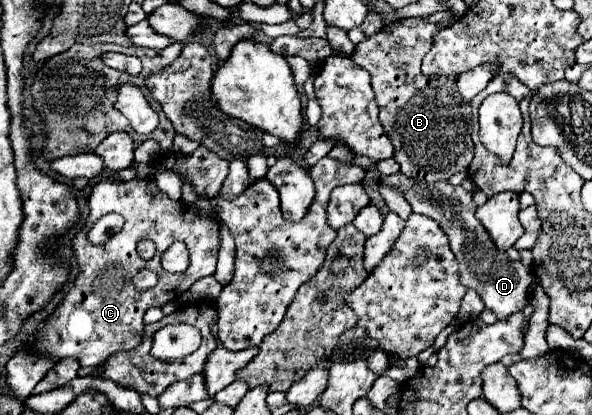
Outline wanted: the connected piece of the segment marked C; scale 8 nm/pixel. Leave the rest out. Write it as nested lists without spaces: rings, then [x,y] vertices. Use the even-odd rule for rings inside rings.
[[[102,180],[92,188],[88,198],[90,216],[72,240],[74,256],[78,260],[80,272],[70,292],[58,306],[58,310],[48,318],[48,322],[38,326],[38,332],[26,346],[36,354],[52,358],[76,358],[82,366],[100,366],[108,356],[120,350],[134,350],[142,342],[144,322],[142,316],[152,306],[164,306],[190,286],[216,270],[216,258],[220,248],[220,222],[204,218],[186,202],[170,200],[164,192],[158,192],[154,180]],[[116,212],[126,222],[124,228],[108,238],[104,244],[90,244],[88,228],[104,214]],[[142,238],[150,238],[156,244],[156,254],[152,260],[142,260],[136,252],[136,244]],[[172,242],[184,242],[190,252],[190,266],[182,274],[170,274],[160,266],[160,256]],[[142,270],[154,270],[158,274],[158,284],[148,290],[136,290],[132,278]]]

